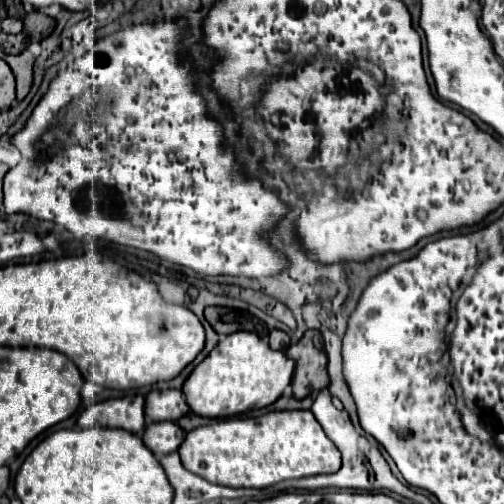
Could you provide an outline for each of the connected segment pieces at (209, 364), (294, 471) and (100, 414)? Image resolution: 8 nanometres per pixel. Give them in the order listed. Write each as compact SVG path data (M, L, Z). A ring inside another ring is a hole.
M234 332L226 336L186 378L182 392L190 410L206 418L228 418L252 408L276 402L290 384L294 360L268 346L266 337L255 332Z
M310 410L268 412L260 418L230 418L200 426L186 434L178 452L186 470L230 488L268 488L282 480L330 474L340 468L338 448L326 440Z
M128 394L124 398L98 402L80 414L78 426L80 428L90 428L90 426L122 428L132 434L140 434L144 430L144 396Z

